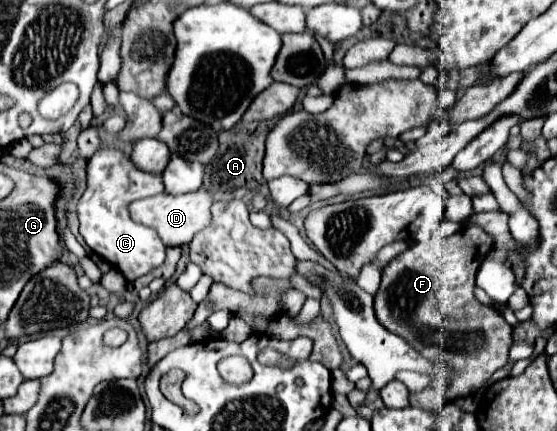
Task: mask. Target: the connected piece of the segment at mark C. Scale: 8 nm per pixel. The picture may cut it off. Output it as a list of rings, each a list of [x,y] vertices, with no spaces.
[[[101,147],[87,161],[87,187],[77,203],[79,209],[79,233],[85,243],[99,257],[107,259],[127,281],[157,269],[165,261],[165,245],[157,231],[139,223],[133,223],[129,205],[137,199],[163,193],[161,175],[151,175],[133,165],[133,161],[119,147]]]

